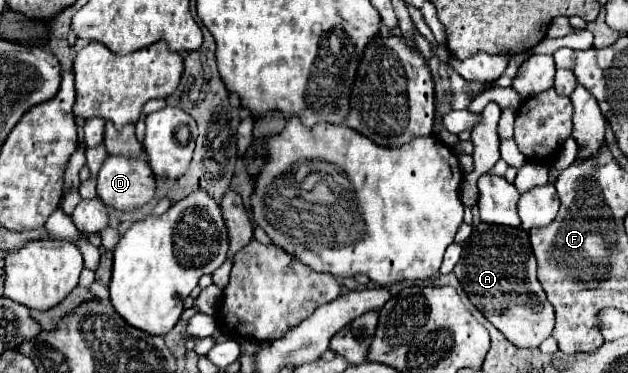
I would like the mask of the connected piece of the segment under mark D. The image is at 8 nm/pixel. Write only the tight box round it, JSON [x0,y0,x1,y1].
[97,155,155,211]

